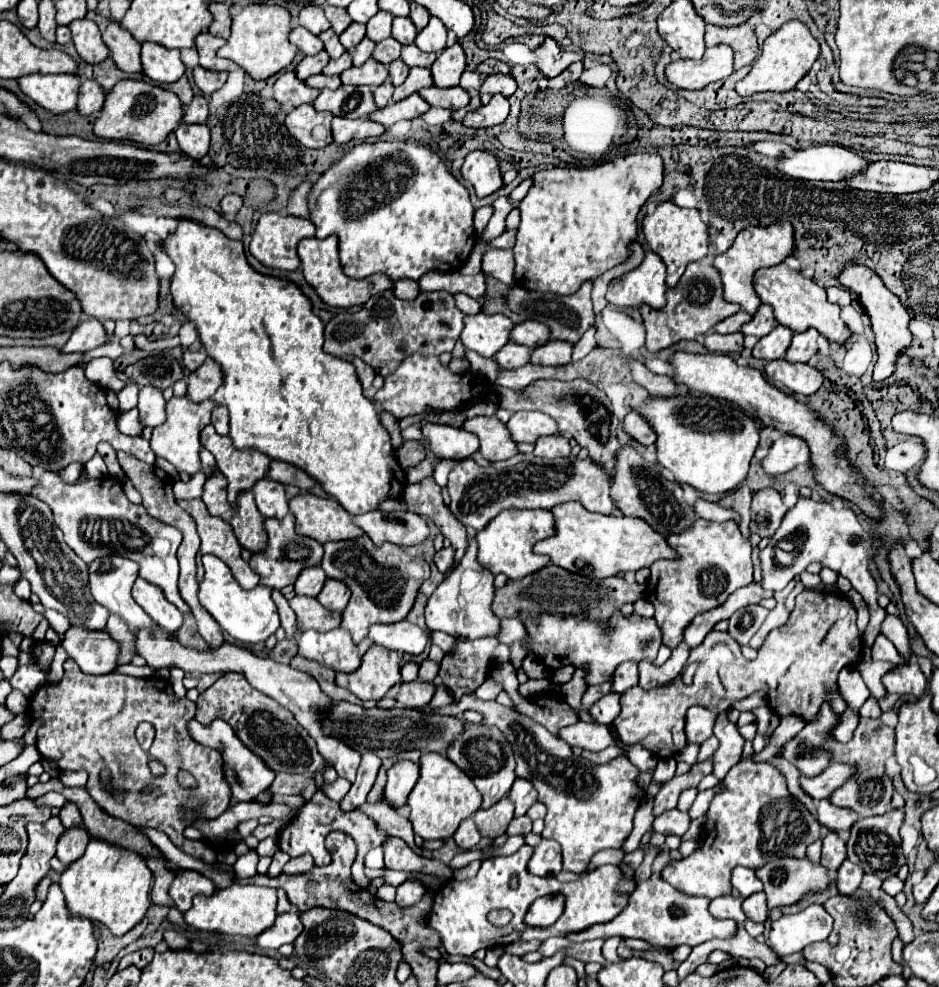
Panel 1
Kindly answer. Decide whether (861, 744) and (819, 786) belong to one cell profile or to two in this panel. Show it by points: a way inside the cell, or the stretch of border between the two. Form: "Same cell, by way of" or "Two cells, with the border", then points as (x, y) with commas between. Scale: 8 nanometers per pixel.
Two cells, with the border (829, 799), (830, 795), (835, 790), (838, 790), (838, 787), (846, 784), (848, 779), (854, 777), (859, 769), (858, 763), (832, 761)

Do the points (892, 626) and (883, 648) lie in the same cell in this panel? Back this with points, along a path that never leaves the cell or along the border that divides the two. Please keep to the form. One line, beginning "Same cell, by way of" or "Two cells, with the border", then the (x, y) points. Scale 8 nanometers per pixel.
Two cells, with the border (881, 634), (888, 636), (897, 647), (897, 650), (906, 659), (911, 659)

